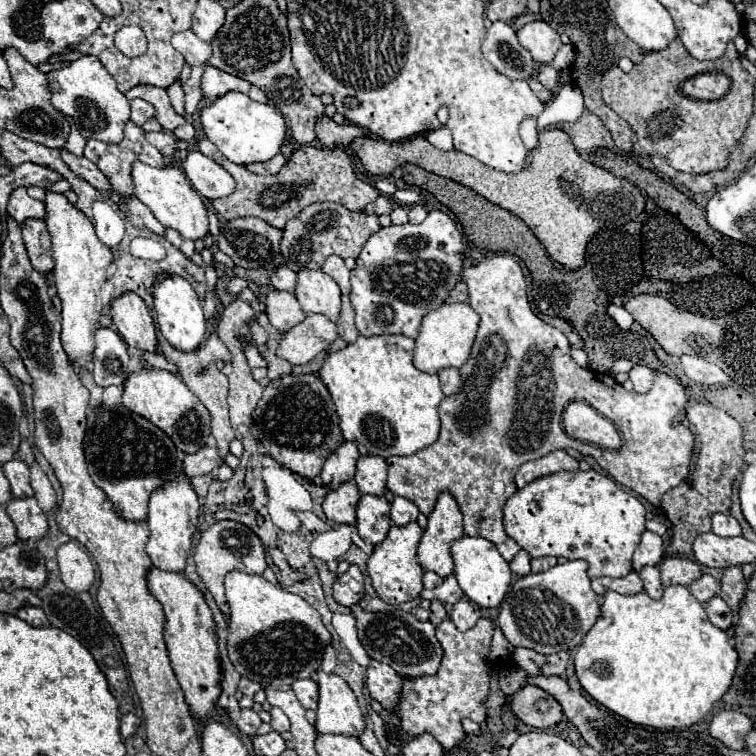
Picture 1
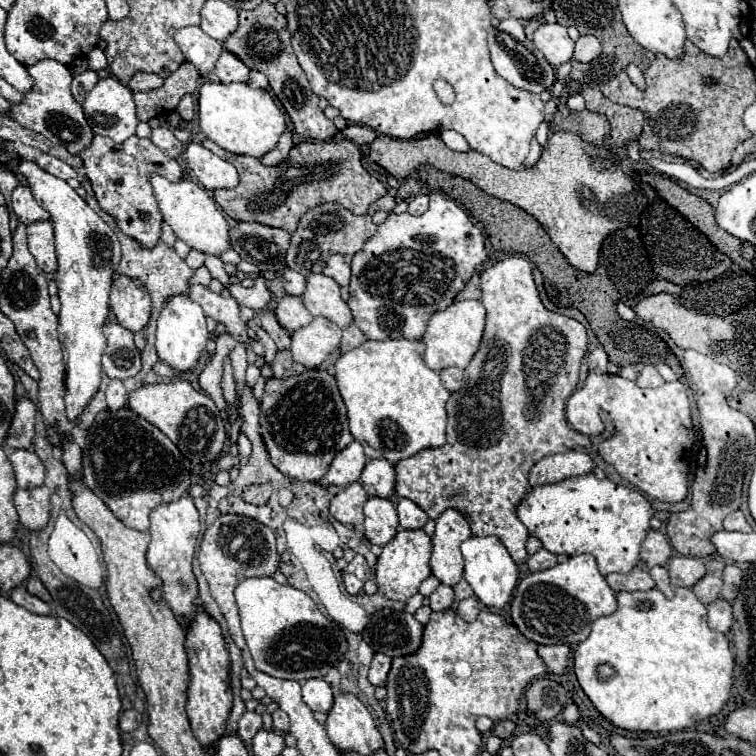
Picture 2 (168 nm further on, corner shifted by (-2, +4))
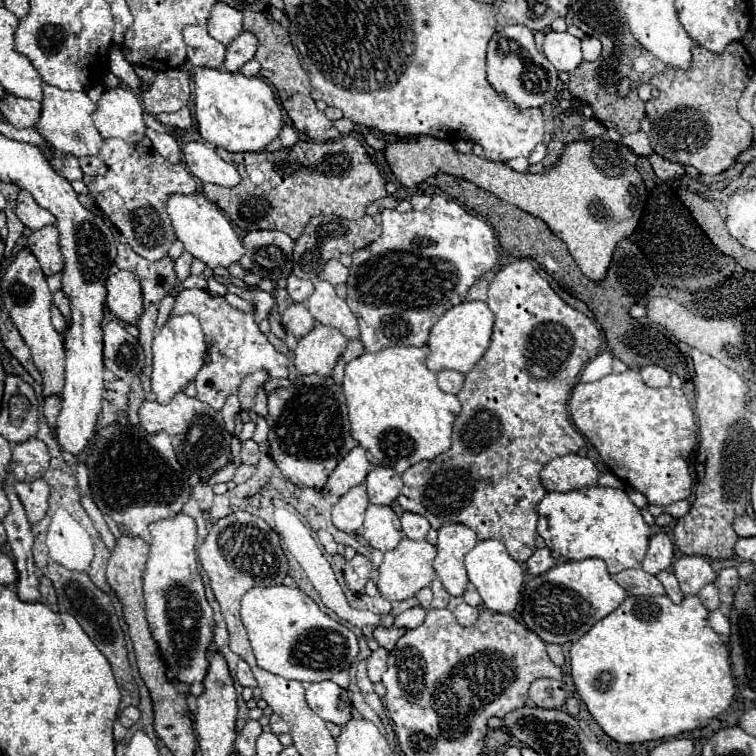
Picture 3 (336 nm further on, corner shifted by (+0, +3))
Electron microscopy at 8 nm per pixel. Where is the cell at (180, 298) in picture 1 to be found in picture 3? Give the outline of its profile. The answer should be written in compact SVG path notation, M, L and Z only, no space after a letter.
M195 315L171 317L163 329L157 331L153 339L153 373L151 373L151 391L159 403L169 403L173 395L185 391L185 387L195 379L203 365L207 345L199 319Z

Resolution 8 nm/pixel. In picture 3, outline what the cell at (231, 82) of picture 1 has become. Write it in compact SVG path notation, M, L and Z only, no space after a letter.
M243 31L237 39L231 41L231 45L227 47L227 55L225 55L225 69L231 73L239 73L239 69L251 61L255 57L257 51L257 39L255 35L251 35L251 31Z

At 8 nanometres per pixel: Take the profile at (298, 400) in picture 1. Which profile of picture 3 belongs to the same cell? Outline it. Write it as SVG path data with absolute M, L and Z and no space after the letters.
M301 375L289 389L275 389L267 395L269 401L269 455L281 469L283 477L289 479L297 487L313 487L321 489L331 475L331 471L337 467L339 459L347 455L357 441L349 433L349 419L347 419L347 405L341 385L337 385L331 377L319 377L319 375Z

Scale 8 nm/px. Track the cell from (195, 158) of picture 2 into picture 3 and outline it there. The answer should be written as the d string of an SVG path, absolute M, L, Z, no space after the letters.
M191 141L183 147L183 159L189 171L199 177L203 183L215 183L223 187L235 187L239 183L237 169L223 161L215 147L209 147L203 141Z

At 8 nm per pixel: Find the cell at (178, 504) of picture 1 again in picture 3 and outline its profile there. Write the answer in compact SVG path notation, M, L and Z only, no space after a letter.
M183 513L155 521L151 525L151 551L143 575L145 613L153 639L157 641L159 655L165 663L165 675L171 683L187 683L189 695L199 697L205 687L207 653L213 641L213 609L205 599L203 579L197 569L197 527L195 521Z

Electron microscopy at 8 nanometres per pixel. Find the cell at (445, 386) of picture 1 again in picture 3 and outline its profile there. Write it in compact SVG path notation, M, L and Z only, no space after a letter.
M441 371L437 373L437 383L441 387L441 391L445 393L459 393L459 389L463 387L465 375L459 371Z

